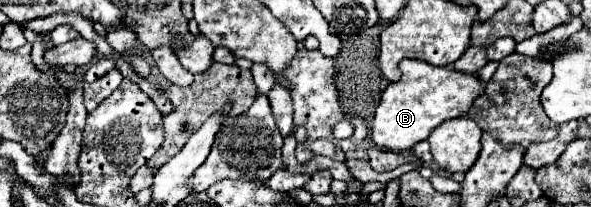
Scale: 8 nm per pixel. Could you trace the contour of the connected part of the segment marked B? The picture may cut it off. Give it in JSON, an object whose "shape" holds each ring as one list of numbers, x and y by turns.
{"shape":[[403,59,399,69,401,79,387,85,373,117,371,139,381,149,397,153,413,149,415,143,427,139,429,133,443,121,465,115,483,91,477,75,459,73,449,67,435,67,419,59]]}

